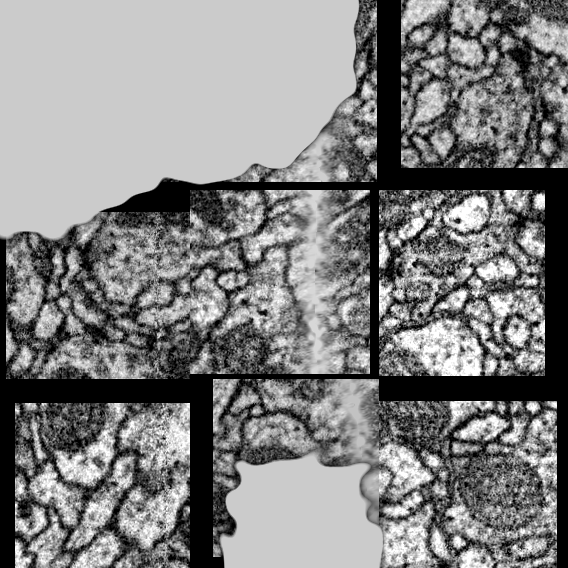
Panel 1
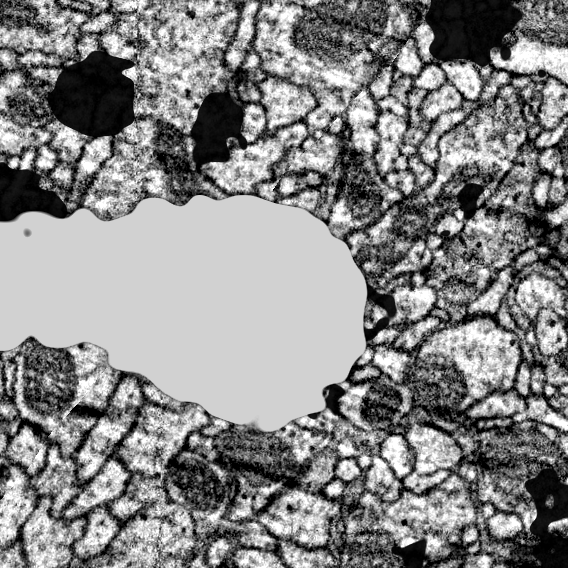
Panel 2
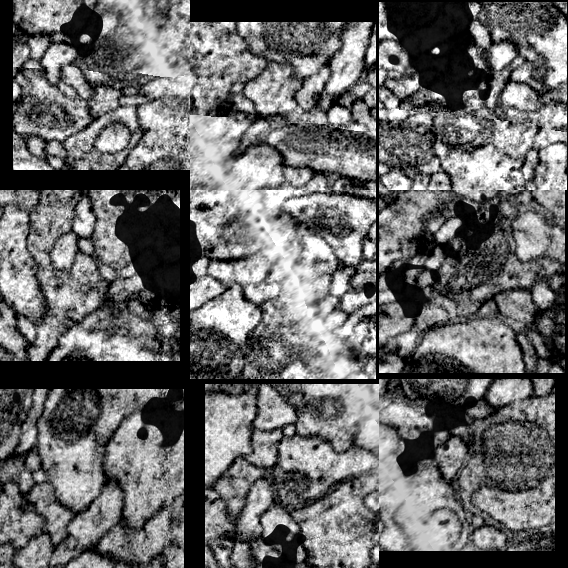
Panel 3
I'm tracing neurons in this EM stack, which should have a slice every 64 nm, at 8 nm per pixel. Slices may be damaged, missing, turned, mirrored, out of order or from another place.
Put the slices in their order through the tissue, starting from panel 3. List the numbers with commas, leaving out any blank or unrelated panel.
3, 1, 2

